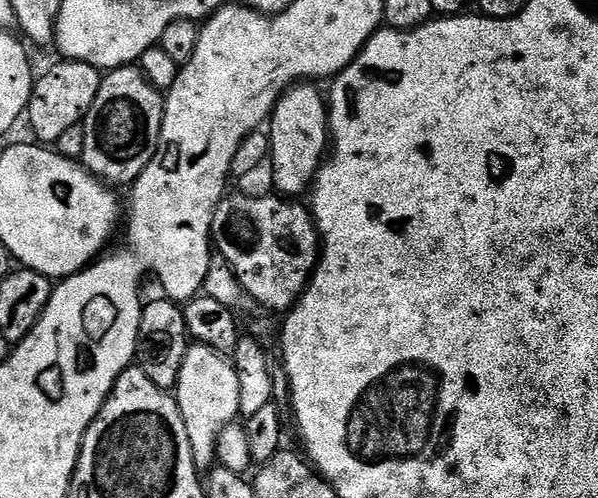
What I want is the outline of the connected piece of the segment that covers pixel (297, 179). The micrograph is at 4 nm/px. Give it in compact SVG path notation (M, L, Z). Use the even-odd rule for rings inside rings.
M297 83L285 93L272 110L270 118L270 160L274 171L274 189L288 199L307 194L315 182L316 172L326 157L330 145L328 128L328 106L325 94L316 90L312 83Z

